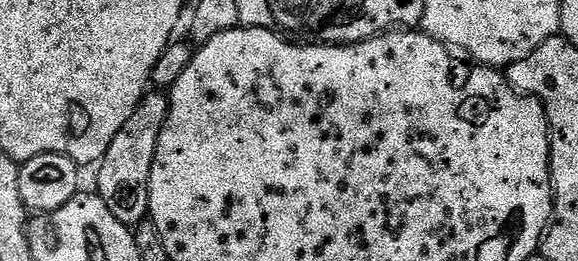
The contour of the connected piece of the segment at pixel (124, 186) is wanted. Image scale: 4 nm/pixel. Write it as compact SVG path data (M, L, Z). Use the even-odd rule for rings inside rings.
M163 92L144 94L141 104L137 104L137 112L133 112L133 116L125 120L125 128L117 132L113 144L109 144L109 152L105 152L103 161L97 166L99 179L96 180L94 189L99 198L105 200L109 212L113 212L113 216L117 216L121 224L132 228L148 217L149 176L153 172L153 156L157 152L161 128L165 124L168 101L168 95Z

